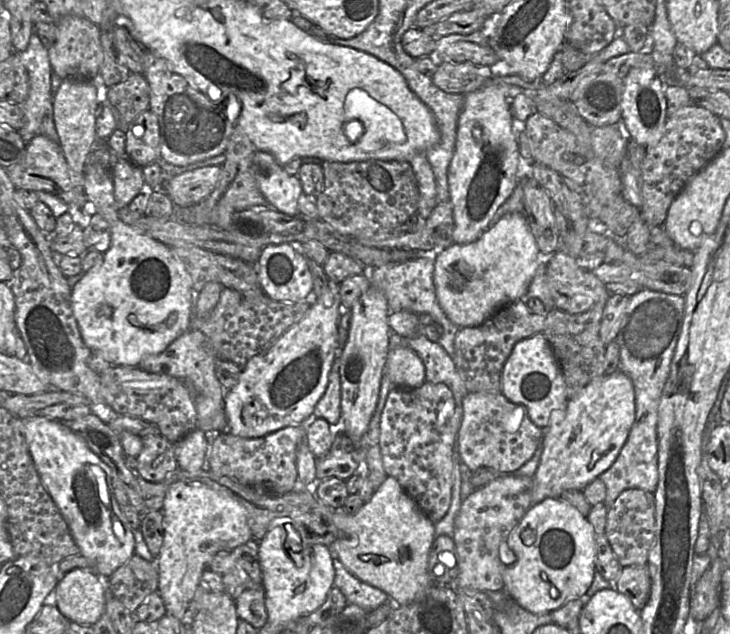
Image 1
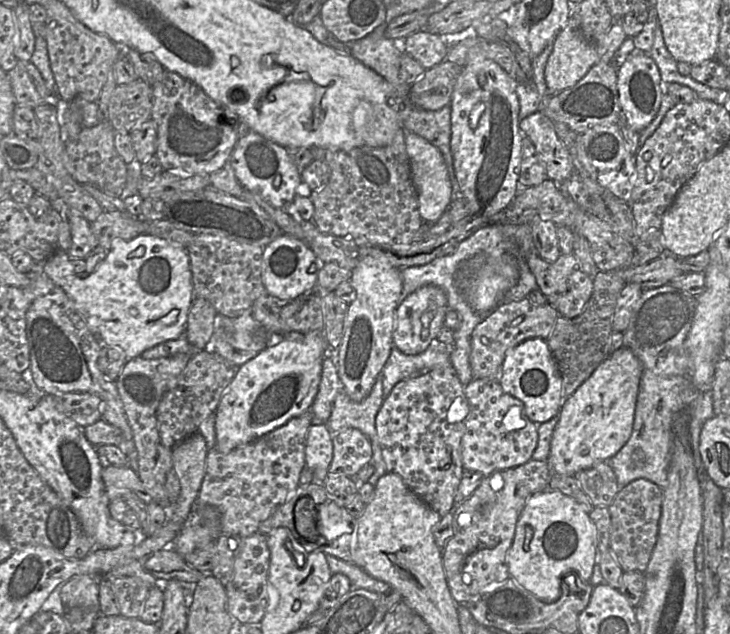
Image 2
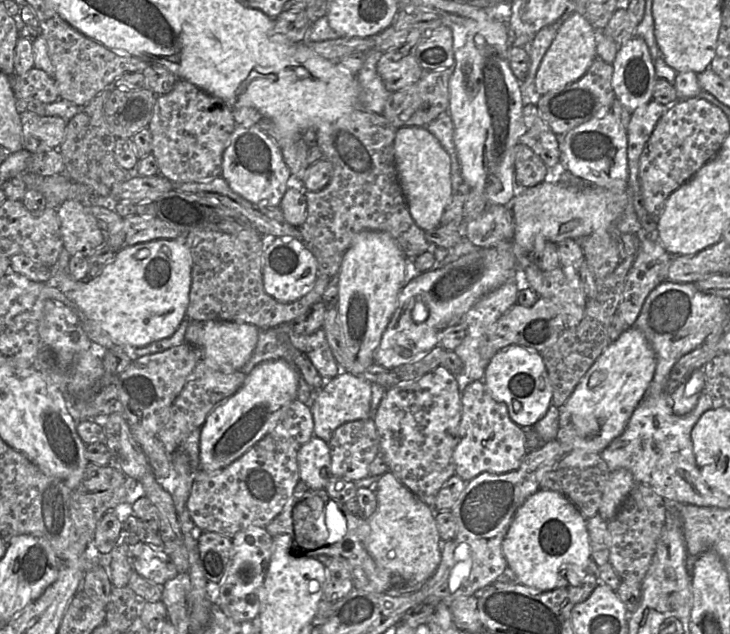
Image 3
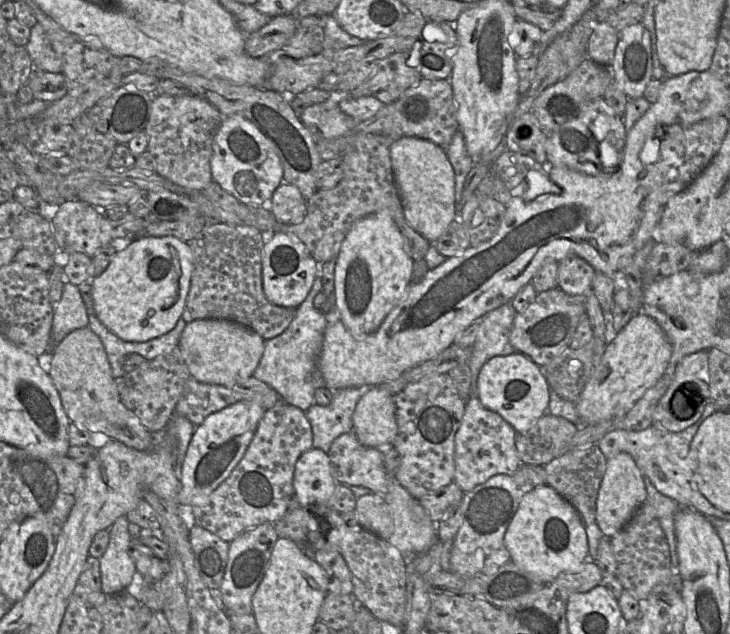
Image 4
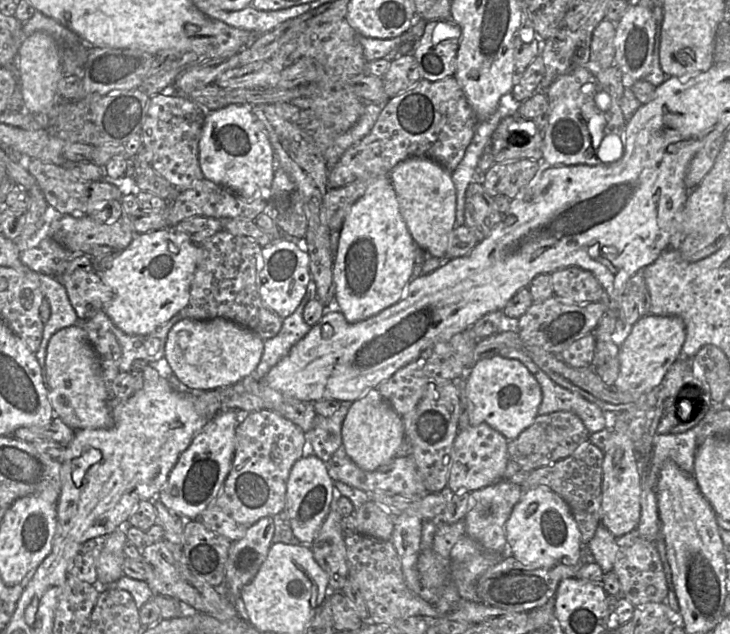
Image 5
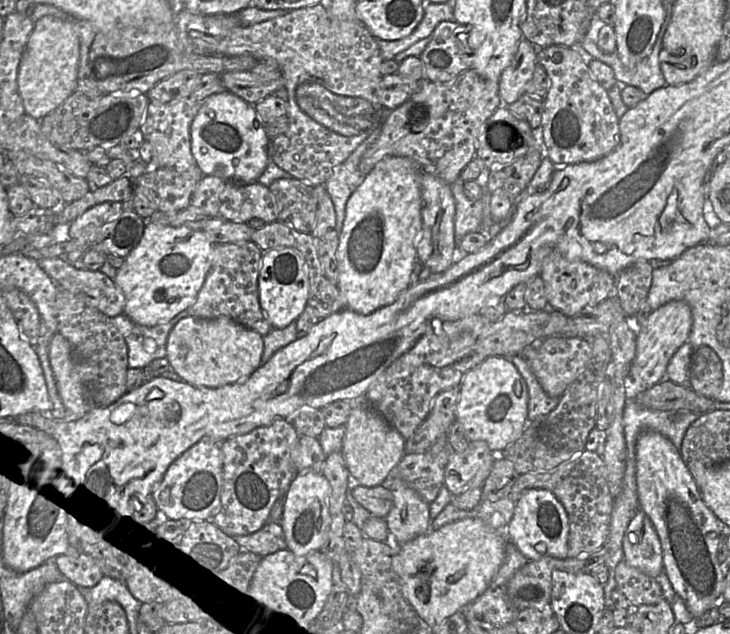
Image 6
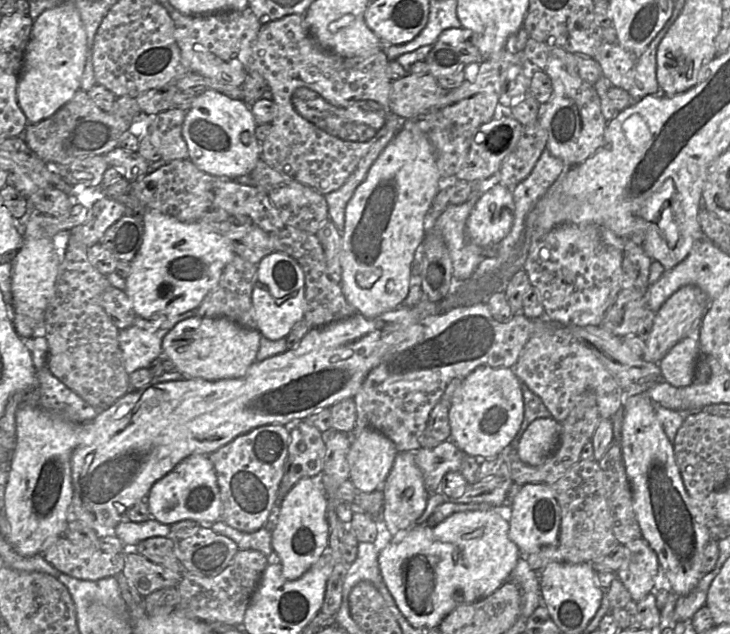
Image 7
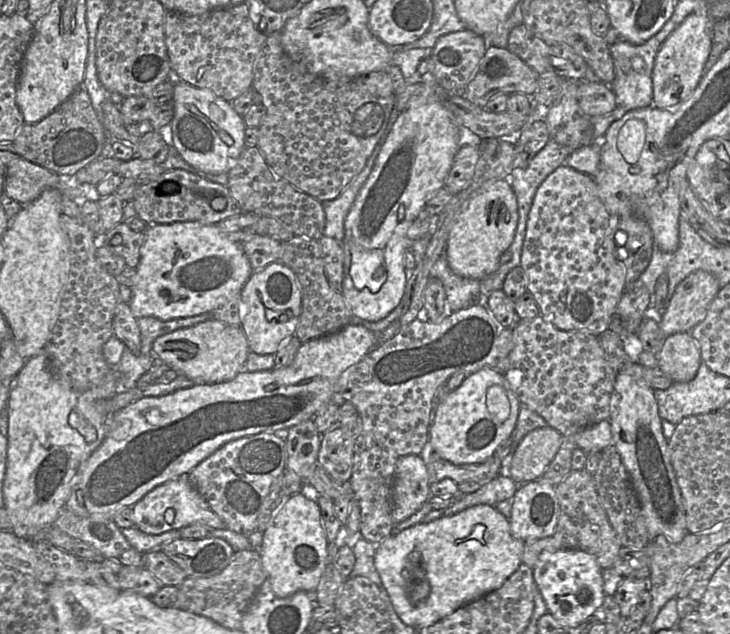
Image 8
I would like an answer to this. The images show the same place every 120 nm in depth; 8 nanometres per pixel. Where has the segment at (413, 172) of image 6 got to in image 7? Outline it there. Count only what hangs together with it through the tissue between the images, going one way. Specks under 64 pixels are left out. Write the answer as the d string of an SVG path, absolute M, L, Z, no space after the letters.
M404 120L400 130L372 164L366 178L356 188L354 195L346 206L345 226L341 234L342 243L340 250L340 264L342 268L342 280L340 286L347 302L351 305L354 311L364 317L374 318L385 312L394 310L403 304L403 301L407 297L410 289L411 265L414 255L425 236L425 216L442 184L443 180L436 164L435 153L426 133L418 127L416 121Z

